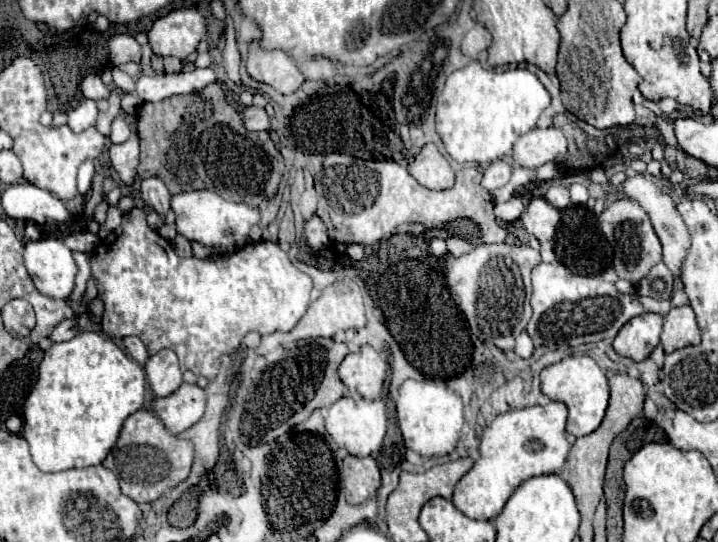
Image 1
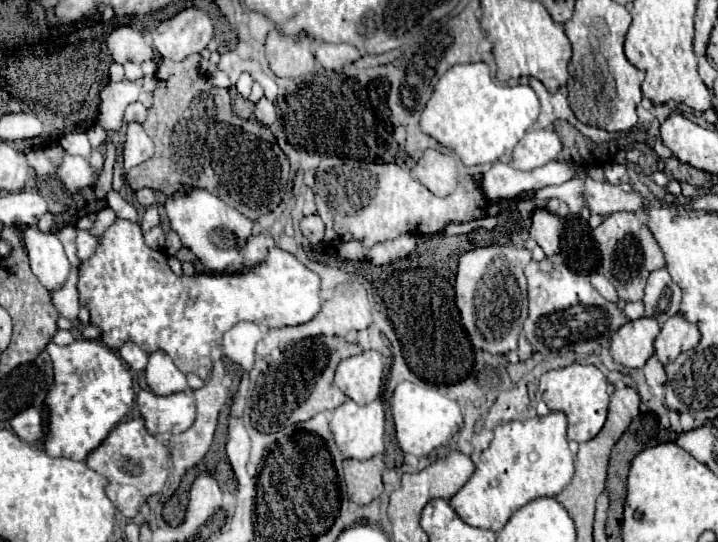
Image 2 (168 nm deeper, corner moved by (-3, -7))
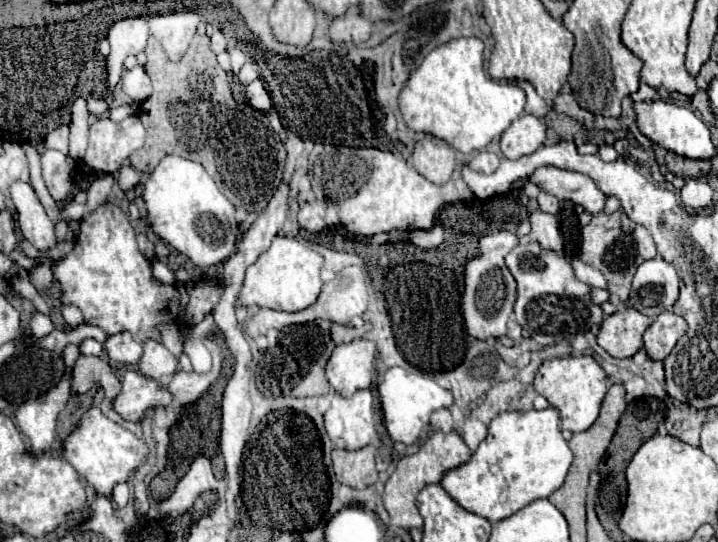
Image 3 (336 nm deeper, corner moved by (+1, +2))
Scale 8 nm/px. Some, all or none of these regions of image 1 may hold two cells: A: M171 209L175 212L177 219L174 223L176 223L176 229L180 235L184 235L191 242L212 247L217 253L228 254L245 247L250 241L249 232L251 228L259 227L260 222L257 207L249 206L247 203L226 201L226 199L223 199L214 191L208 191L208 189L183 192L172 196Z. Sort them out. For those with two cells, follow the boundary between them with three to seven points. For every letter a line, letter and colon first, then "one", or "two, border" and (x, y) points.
A: one

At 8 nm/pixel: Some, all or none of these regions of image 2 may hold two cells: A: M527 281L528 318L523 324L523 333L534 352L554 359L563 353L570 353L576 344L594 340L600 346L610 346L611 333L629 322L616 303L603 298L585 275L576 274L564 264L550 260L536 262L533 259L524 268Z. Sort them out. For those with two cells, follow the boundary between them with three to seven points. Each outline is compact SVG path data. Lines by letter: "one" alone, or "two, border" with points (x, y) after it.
A: one

